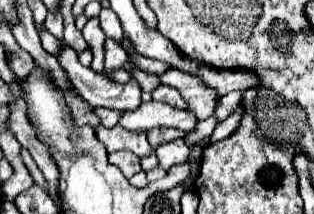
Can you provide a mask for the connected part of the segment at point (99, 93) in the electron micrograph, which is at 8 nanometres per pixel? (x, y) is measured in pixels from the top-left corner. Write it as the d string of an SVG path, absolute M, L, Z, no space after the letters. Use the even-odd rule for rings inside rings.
M65 45L59 53L59 63L65 69L71 85L77 93L89 101L93 107L109 107L117 111L133 111L142 103L142 90L135 79L129 83L115 83L107 77L95 73L89 67L83 67L77 61L77 53Z

